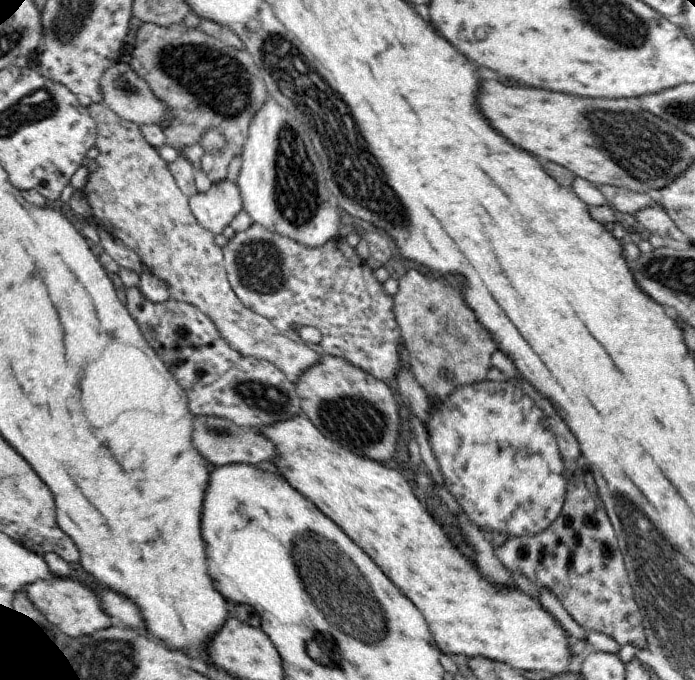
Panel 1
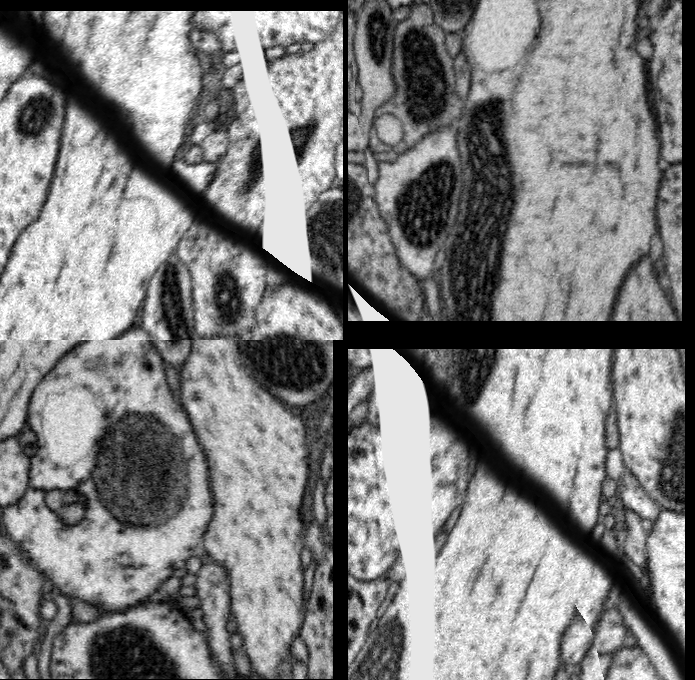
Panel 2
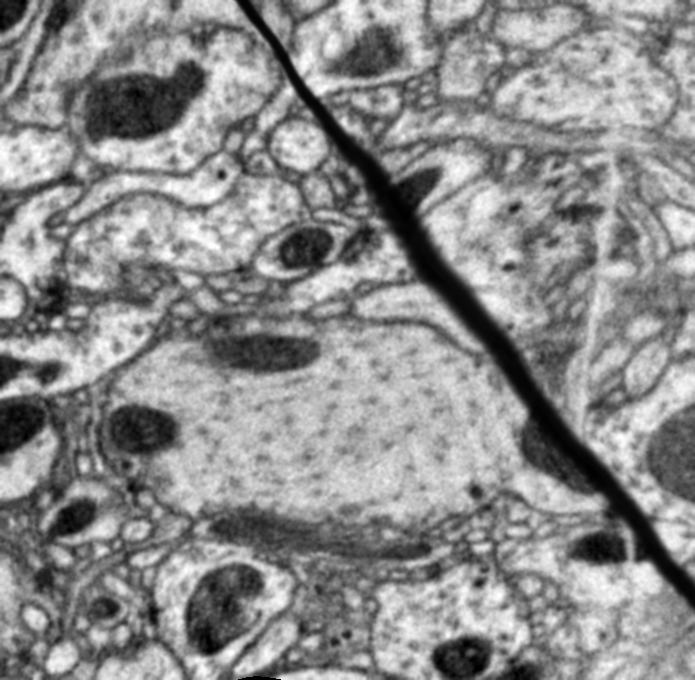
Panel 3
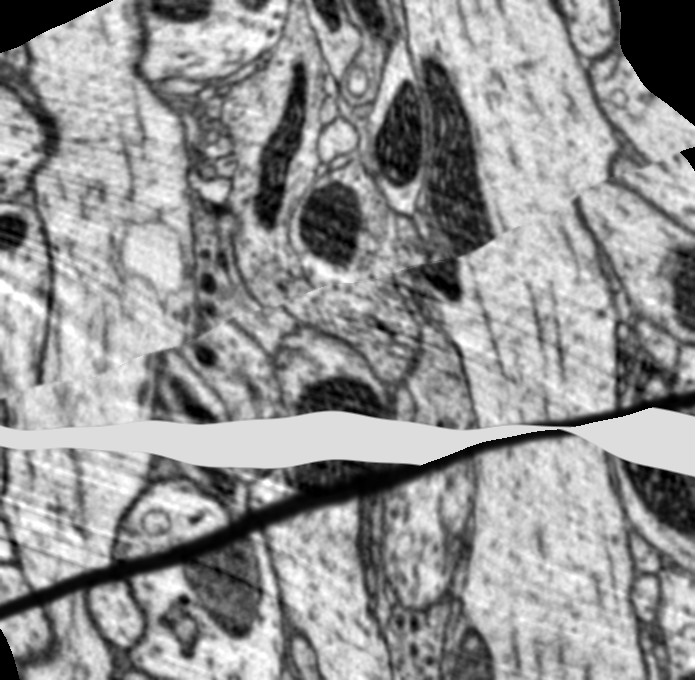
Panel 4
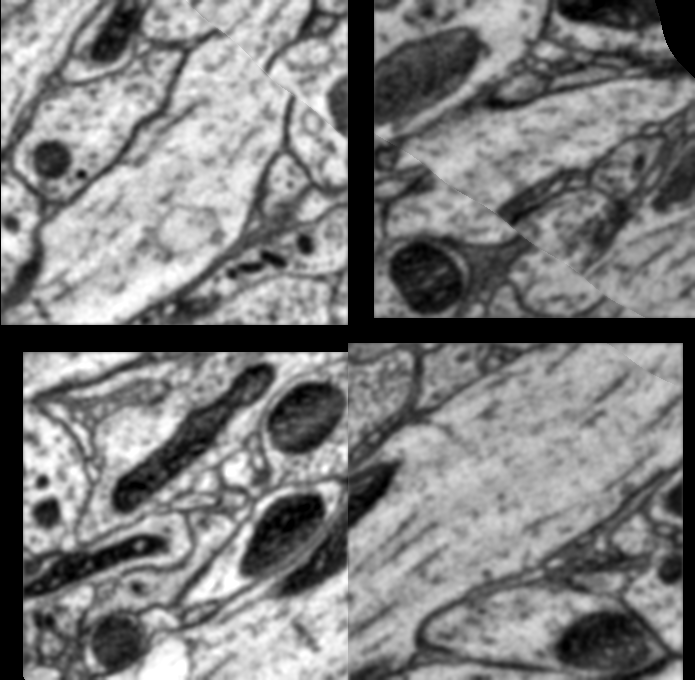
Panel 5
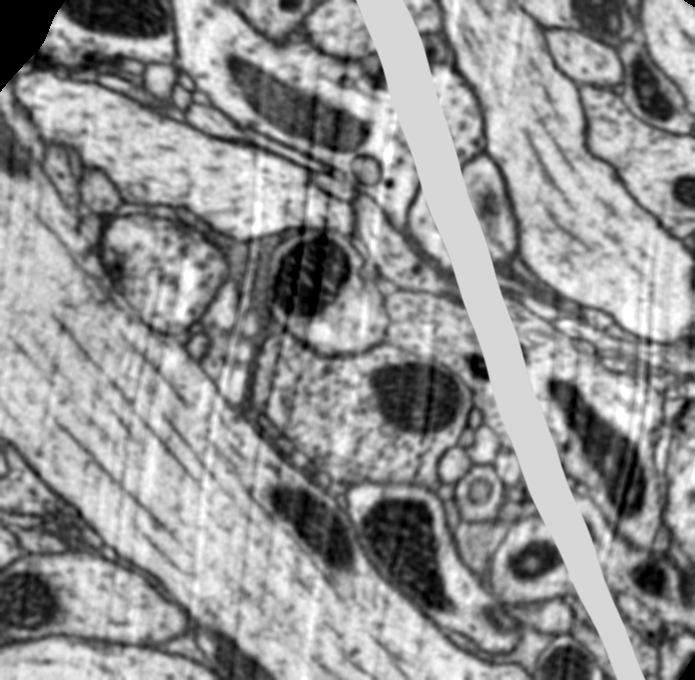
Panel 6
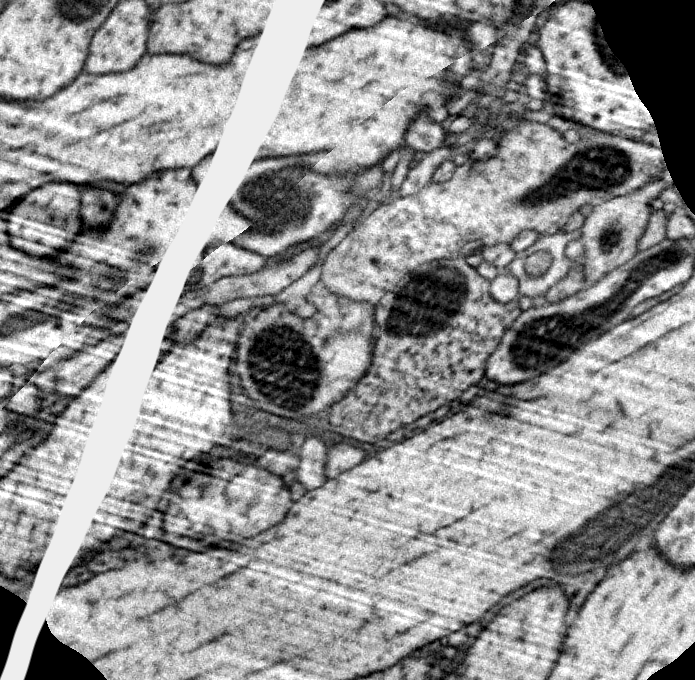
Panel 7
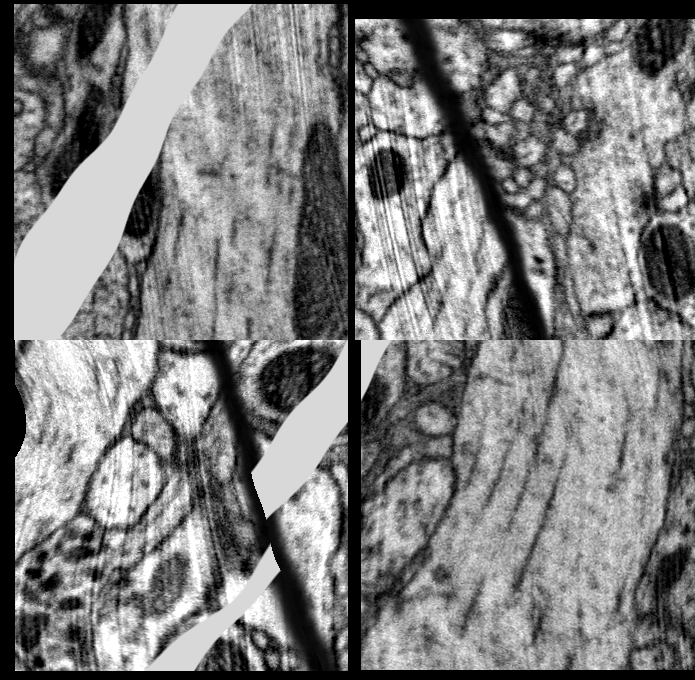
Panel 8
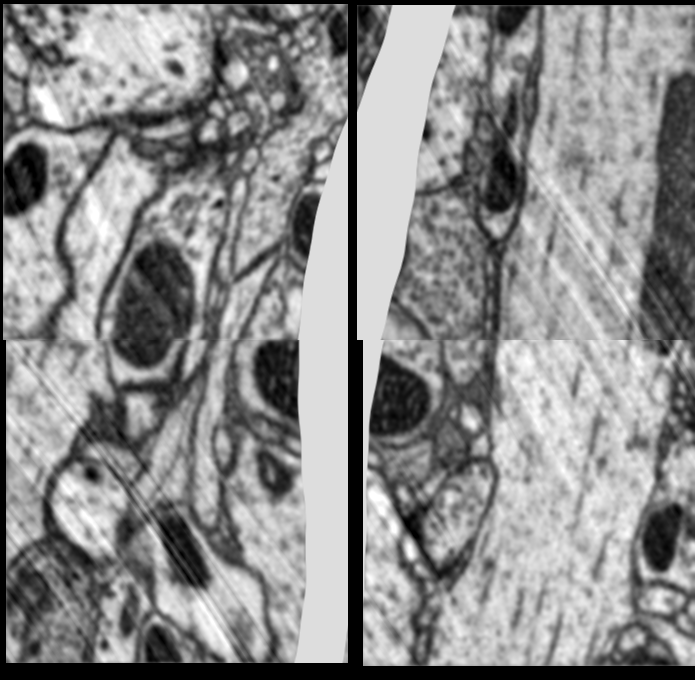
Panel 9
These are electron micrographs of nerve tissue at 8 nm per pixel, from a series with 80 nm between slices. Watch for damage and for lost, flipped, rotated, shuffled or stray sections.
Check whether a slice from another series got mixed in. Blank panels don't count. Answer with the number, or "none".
3

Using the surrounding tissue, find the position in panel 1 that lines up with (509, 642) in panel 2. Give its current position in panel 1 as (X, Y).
(687, 421)

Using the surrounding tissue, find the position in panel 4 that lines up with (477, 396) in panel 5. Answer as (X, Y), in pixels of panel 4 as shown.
(479, 388)

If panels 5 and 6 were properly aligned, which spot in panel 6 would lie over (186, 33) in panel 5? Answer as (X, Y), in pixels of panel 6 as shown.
(584, 73)

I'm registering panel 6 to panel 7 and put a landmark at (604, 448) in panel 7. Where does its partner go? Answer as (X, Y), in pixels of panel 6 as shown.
(310, 644)

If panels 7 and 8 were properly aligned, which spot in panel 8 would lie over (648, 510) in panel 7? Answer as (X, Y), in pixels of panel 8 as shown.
(329, 213)

